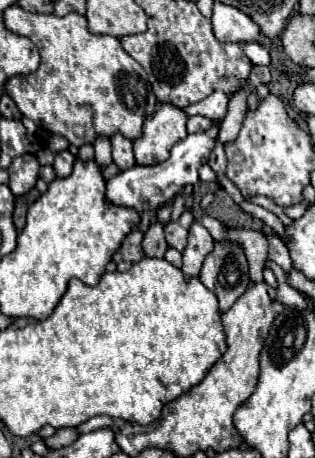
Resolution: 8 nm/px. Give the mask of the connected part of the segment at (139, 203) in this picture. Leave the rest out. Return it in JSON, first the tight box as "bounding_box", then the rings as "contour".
{"bounding_box":[106,123,220,213],"contour":[[[220,123],[212,125],[208,131],[202,133],[188,133],[180,143],[174,145],[170,157],[164,163],[158,165],[134,165],[126,171],[120,171],[112,179],[106,181],[106,201],[118,207],[130,207],[138,213],[142,211],[156,211],[170,199],[174,199],[176,193],[182,191],[184,185],[194,185],[198,181],[198,169],[208,161],[208,155],[212,153],[218,137]]]}

